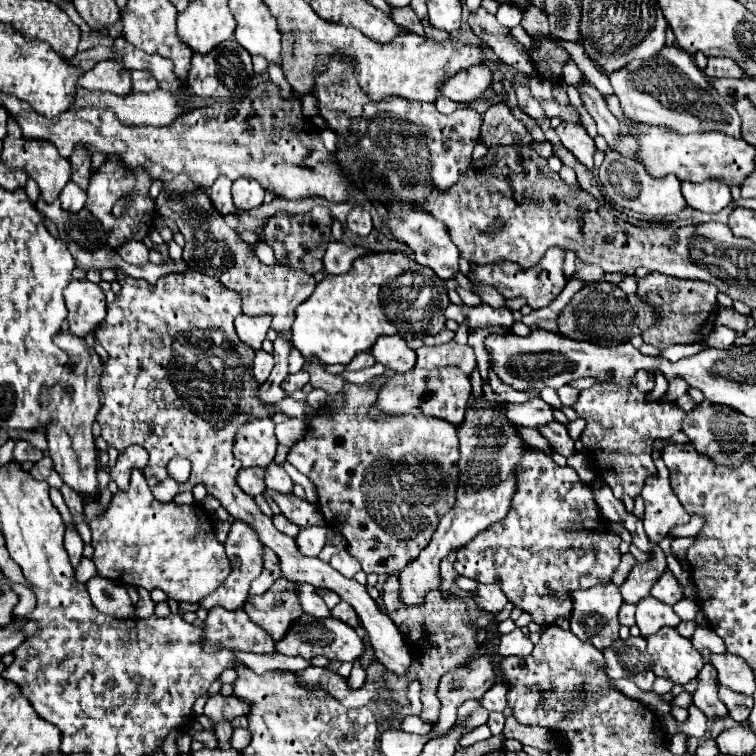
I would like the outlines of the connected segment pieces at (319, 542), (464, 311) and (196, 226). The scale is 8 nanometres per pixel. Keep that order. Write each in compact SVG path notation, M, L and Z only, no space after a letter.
M325 526L303 528L295 538L297 548L301 550L303 556L317 556L321 552L321 548L325 546L325 534L327 534Z
M451 304L445 310L445 316L455 320L457 324L465 324L467 328L475 330L475 328L485 328L486 326L501 325L510 327L514 323L512 313L500 313L500 309L495 309L488 304L481 304L477 308L469 308L469 306L455 306Z
M197 190L193 194L187 194L183 198L167 200L165 194L159 194L155 200L157 212L161 216L167 216L177 222L179 232L185 236L185 248L183 248L183 260L189 268L205 272L207 276L213 276L225 284L225 288L235 290L241 296L243 314L247 316L259 316L259 314L271 314L273 316L273 330L283 336L285 340L291 340L291 324L295 320L295 308L305 302L311 292L315 290L315 278L307 272L289 268L285 264L279 264L275 260L273 266L263 264L251 244L243 242L241 236L227 226L225 218L213 208L209 196L203 190Z

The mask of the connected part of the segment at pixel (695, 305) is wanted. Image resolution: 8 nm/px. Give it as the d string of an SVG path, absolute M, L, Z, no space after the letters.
M649 274L637 280L637 296L655 308L657 320L649 326L641 338L645 344L667 348L671 344L693 344L703 342L705 336L715 328L717 316L717 288L701 280L679 280L663 274Z

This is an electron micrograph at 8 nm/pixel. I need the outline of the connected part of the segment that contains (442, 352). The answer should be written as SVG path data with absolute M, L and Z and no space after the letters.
M455 340L443 344L443 346L423 346L417 350L417 368L425 368L425 370L433 370L433 368L441 368L441 366L457 366L463 372L471 374L477 366L475 362L475 354L473 350L465 344L457 344Z

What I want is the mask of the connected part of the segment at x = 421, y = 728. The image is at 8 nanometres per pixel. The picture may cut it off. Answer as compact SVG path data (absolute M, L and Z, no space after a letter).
M407 716L401 722L401 728L405 732L413 732L413 734L429 734L433 730L433 724L425 724L425 720L421 720L419 716Z

